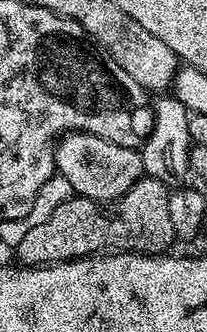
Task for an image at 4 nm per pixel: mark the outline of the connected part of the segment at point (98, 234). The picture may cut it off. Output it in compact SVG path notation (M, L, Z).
M143 177L119 199L102 205L96 199L74 197L63 201L55 213L36 231L28 231L21 247L53 247L53 259L68 261L85 259L102 253L163 255L175 243L171 225L170 188L163 181Z

